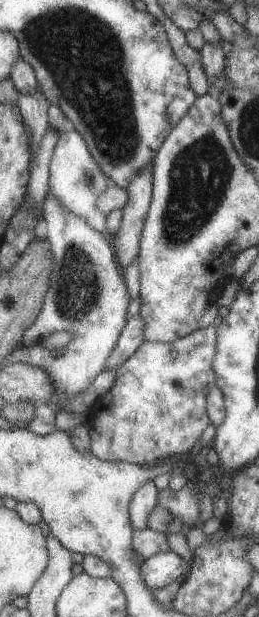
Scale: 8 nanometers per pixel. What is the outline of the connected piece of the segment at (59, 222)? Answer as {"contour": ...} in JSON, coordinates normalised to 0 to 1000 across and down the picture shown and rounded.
{"contour":[[[193,311],[166,323],[158,355],[178,365],[174,392],[201,421],[189,464],[166,478],[166,489],[139,517],[85,538],[73,554],[108,561],[154,556],[181,541],[201,538],[270,536],[278,541],[247,572],[208,580],[181,595],[162,595],[201,626],[197,642],[170,653],[224,653],[239,640],[270,647],[324,634],[363,611],[398,601],[405,582],[486,524],[479,512],[502,485],[463,433],[444,426],[452,420],[429,391],[409,379],[355,371],[317,350],[290,350],[259,339],[236,337],[232,327]]]}

